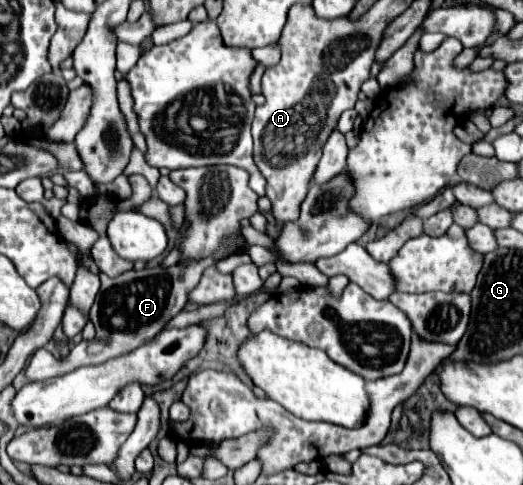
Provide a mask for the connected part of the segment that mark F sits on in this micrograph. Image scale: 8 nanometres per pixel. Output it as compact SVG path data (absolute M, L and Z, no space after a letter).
M208 255L202 259L186 259L168 269L154 267L154 269L142 269L142 271L126 271L112 279L108 275L100 275L102 287L90 309L90 321L96 325L96 337L92 341L82 341L76 347L72 347L66 359L56 359L50 351L38 349L26 367L26 377L30 381L44 381L50 377L60 377L82 365L98 365L108 359L120 357L132 351L134 347L140 347L146 339L152 339L158 331L162 331L164 325L176 313L182 311L182 307L188 301L188 293L200 283L202 273L214 261L216 257Z

